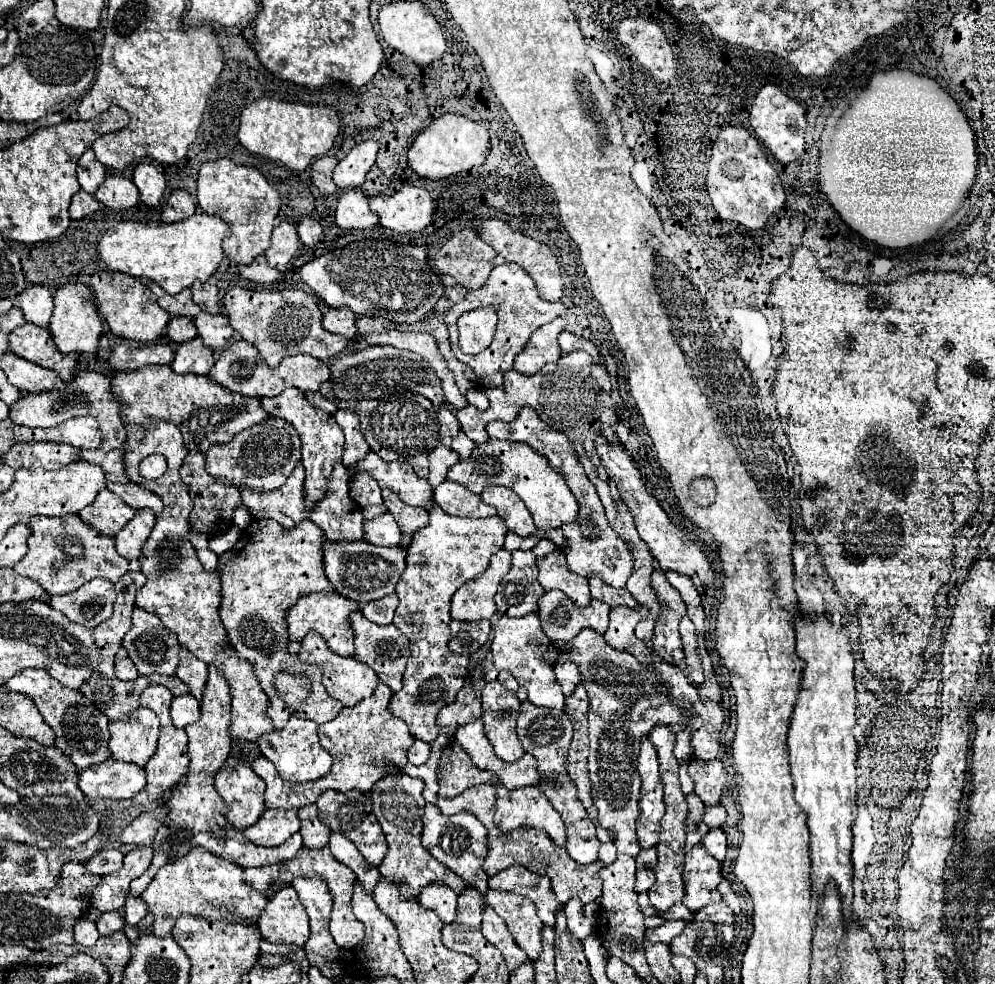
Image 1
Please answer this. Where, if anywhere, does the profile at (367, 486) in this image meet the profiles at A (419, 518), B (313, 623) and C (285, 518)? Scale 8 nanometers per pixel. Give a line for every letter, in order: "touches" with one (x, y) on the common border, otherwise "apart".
A: touches (382, 496)
B: apart
C: apart

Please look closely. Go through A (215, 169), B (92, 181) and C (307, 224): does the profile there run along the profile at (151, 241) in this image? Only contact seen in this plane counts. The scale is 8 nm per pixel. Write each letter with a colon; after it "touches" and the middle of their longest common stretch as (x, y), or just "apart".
A: touches (226, 223)
B: apart
C: apart

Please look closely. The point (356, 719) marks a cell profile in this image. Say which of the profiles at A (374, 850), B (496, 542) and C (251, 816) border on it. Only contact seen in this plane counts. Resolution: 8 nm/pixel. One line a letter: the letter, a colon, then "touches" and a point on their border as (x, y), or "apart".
A: touches (341, 791)
B: touches (399, 718)
C: touches (264, 783)

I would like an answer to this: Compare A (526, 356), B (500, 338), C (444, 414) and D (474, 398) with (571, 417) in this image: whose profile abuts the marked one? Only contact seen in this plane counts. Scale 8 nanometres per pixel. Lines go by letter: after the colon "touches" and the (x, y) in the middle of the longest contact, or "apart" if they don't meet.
A: touches (538, 370)
B: touches (501, 383)
C: touches (458, 421)
D: touches (486, 405)

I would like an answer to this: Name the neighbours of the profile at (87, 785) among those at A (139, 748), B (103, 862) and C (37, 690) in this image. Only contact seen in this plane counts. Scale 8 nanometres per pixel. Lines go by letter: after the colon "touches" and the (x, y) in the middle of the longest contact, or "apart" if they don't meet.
A: touches (127, 762)
B: apart
C: touches (94, 764)

